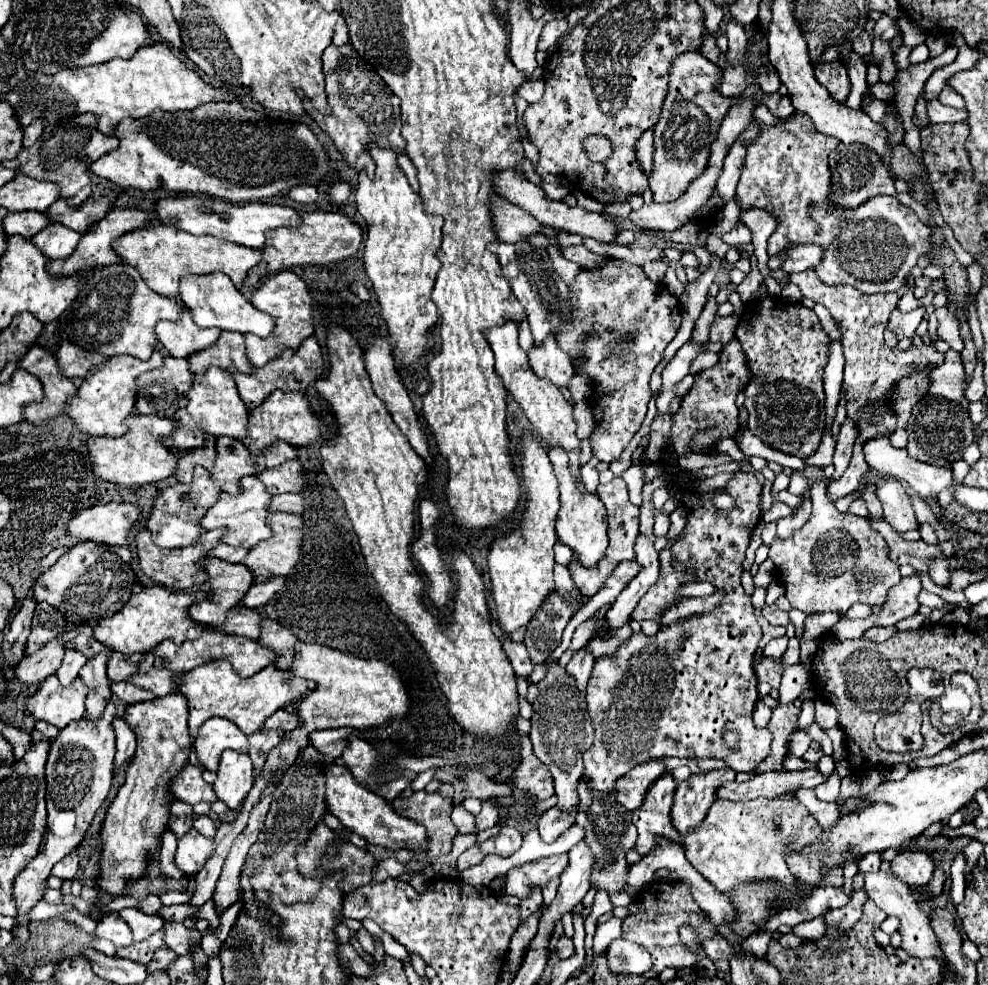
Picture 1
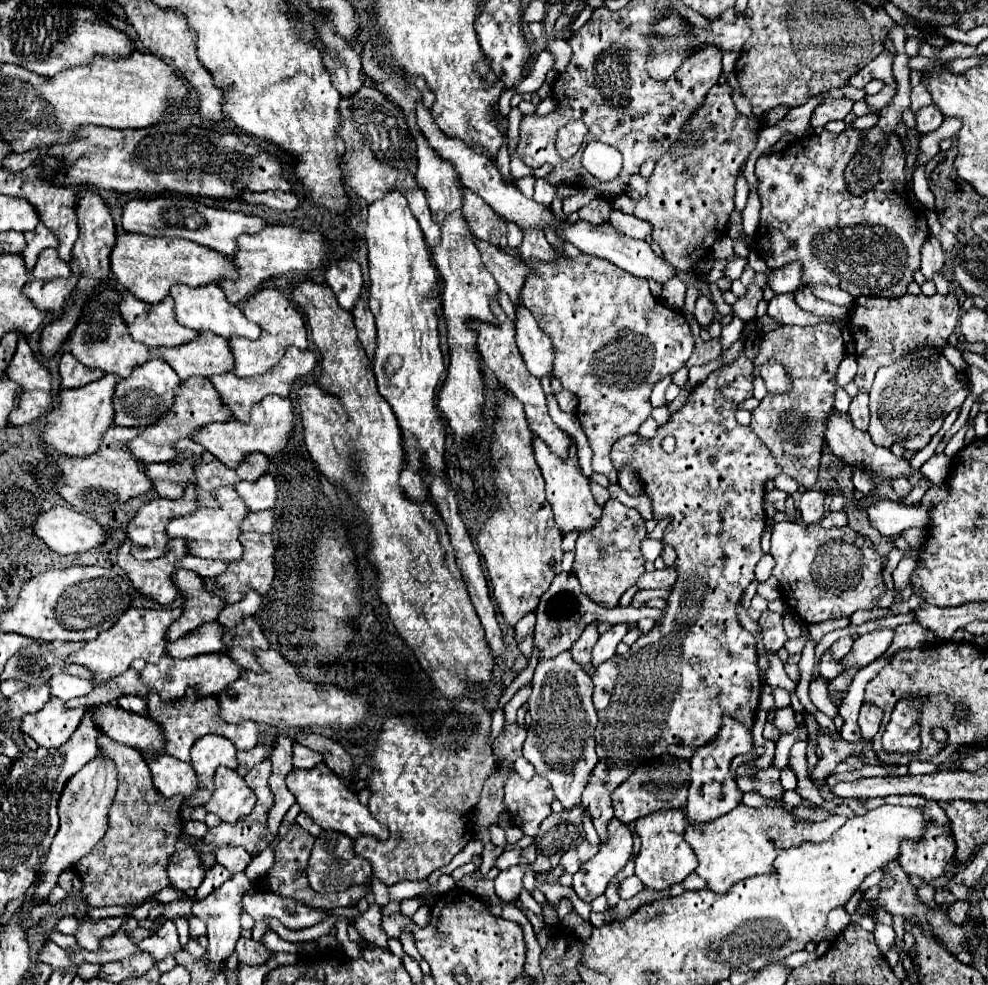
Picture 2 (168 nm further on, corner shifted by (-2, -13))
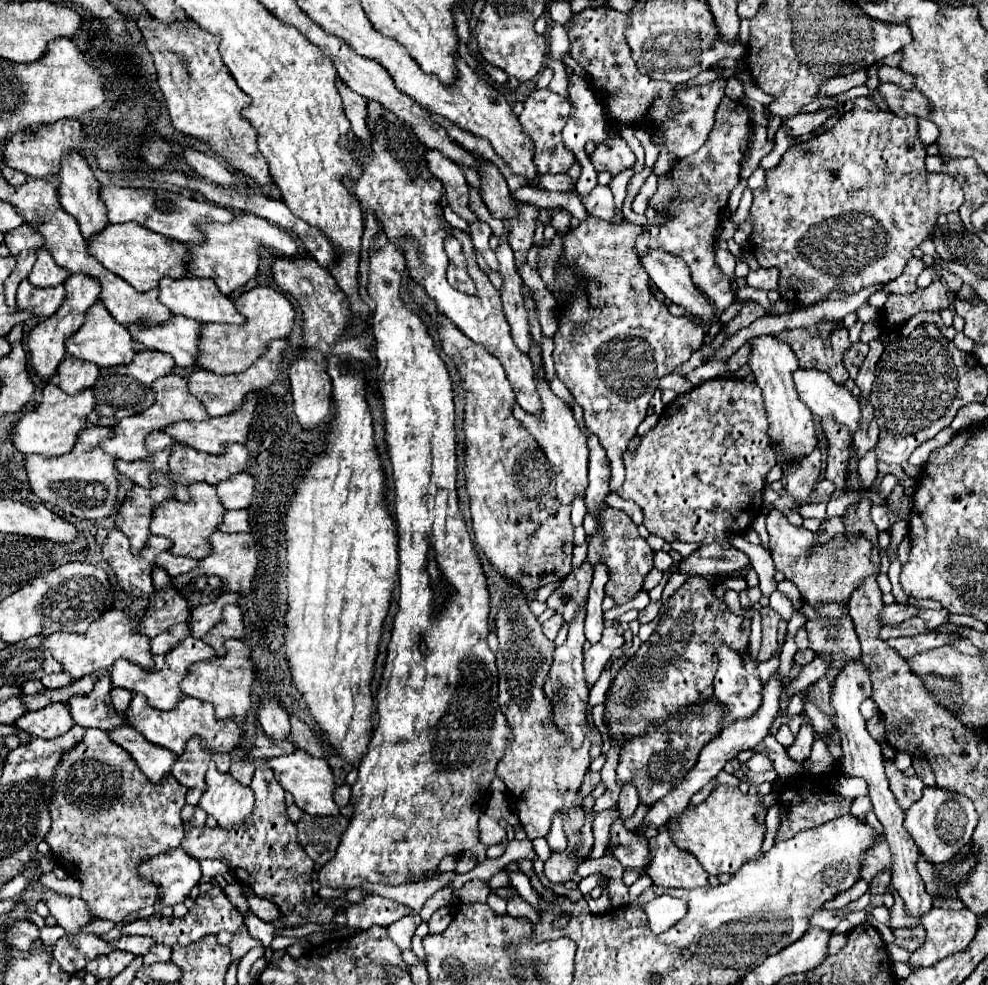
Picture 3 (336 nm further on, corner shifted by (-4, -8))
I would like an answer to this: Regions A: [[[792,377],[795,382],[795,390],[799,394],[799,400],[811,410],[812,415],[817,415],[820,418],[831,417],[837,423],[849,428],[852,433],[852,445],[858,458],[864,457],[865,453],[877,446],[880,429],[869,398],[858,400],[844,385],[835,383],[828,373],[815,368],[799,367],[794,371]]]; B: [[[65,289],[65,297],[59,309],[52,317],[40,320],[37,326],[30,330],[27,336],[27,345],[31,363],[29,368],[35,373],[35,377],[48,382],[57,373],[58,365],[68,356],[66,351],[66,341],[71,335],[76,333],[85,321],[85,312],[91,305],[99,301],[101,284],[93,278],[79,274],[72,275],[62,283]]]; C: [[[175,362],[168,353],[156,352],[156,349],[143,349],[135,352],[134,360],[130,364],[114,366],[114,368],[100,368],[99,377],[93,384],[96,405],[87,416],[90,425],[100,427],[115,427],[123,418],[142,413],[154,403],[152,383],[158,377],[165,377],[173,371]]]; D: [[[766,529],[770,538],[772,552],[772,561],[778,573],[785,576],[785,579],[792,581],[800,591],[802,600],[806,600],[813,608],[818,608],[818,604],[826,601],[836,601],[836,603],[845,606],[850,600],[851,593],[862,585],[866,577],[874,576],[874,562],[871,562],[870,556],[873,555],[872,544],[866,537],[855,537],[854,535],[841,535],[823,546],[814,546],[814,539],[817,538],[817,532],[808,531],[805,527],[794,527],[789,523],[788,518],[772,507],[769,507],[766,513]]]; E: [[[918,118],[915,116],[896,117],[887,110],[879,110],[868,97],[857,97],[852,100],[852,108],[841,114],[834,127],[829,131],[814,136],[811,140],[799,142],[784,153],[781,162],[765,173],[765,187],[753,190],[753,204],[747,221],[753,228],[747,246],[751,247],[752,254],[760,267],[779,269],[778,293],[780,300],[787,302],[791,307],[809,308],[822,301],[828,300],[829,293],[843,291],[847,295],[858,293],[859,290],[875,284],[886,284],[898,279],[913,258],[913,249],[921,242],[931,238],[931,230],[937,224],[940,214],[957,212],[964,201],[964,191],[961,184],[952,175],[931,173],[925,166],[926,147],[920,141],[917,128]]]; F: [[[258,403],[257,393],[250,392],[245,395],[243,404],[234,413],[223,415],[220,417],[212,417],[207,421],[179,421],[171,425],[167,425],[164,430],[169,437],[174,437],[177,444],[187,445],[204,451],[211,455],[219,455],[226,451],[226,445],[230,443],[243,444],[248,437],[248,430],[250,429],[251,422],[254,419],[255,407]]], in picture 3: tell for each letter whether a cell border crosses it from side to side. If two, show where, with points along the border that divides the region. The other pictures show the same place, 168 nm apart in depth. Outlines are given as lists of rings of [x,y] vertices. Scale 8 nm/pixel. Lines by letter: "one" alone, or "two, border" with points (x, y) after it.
A: two, border (860, 400), (858, 428), (852, 433)
B: one
C: one
D: one
E: one
F: one

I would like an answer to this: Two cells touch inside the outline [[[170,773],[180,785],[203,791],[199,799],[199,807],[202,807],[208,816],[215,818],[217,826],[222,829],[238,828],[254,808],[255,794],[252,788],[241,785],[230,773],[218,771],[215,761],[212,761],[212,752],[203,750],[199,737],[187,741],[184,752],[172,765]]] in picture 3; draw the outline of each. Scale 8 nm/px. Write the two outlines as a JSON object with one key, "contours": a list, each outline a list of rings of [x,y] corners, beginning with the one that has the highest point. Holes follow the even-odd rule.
{"contours":[[[[195,737],[187,741],[184,752],[172,765],[170,773],[180,785],[203,791],[207,787],[206,774],[210,763],[215,764],[212,752],[203,750],[202,741]]],[[[208,764],[207,787],[199,799],[208,816],[215,818],[222,829],[238,828],[254,808],[255,794],[250,786],[243,786],[230,773],[218,771],[215,764]]]]}

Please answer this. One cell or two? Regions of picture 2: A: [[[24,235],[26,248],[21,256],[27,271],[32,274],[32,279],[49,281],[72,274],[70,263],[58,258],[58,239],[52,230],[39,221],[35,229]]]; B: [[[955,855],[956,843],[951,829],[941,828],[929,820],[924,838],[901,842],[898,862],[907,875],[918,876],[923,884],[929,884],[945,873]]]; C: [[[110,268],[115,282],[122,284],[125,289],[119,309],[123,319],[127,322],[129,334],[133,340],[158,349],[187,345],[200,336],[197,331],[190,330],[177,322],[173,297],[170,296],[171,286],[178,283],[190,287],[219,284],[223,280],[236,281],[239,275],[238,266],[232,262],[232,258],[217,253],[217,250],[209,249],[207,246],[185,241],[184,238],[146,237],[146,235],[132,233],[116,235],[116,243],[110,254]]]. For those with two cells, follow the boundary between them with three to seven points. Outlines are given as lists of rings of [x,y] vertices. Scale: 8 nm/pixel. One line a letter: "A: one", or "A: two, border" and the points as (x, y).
A: two, border (55, 247), (45, 247), (38, 254), (32, 271)
B: one
C: two, border (125, 290), (148, 303), (156, 303), (169, 295)

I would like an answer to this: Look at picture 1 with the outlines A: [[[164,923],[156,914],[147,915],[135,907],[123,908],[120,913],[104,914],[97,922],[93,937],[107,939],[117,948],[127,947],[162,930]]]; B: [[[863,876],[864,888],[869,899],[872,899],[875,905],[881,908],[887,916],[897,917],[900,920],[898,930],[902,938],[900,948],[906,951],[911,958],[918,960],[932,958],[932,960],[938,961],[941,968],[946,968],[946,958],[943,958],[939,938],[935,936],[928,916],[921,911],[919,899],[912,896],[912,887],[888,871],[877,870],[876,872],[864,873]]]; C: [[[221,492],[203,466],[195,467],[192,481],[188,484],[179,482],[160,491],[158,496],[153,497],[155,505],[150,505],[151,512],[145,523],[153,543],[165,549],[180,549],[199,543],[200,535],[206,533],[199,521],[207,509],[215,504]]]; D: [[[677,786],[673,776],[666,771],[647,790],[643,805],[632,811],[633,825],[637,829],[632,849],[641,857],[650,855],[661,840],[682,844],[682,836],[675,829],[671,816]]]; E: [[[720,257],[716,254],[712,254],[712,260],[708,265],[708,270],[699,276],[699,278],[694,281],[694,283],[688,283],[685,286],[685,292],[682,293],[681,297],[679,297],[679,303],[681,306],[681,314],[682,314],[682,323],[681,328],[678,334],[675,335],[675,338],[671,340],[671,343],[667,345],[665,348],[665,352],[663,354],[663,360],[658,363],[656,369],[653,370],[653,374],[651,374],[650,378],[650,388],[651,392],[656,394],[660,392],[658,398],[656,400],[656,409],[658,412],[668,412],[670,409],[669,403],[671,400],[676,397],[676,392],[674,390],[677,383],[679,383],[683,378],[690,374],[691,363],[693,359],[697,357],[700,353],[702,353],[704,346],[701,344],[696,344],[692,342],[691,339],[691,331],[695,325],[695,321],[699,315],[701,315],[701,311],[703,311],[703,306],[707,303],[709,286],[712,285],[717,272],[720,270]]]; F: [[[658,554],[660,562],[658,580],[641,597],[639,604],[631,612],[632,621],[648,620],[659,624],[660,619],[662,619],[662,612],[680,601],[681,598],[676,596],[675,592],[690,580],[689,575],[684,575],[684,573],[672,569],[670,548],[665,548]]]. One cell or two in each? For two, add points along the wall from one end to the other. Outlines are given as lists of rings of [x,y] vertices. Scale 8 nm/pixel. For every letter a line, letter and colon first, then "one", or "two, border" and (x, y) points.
A: two, border (120, 913), (120, 917), (130, 928), (134, 941)
B: one
C: one
D: one
E: two, border (690, 340), (685, 342), (662, 368), (660, 372), (660, 391)
F: one

